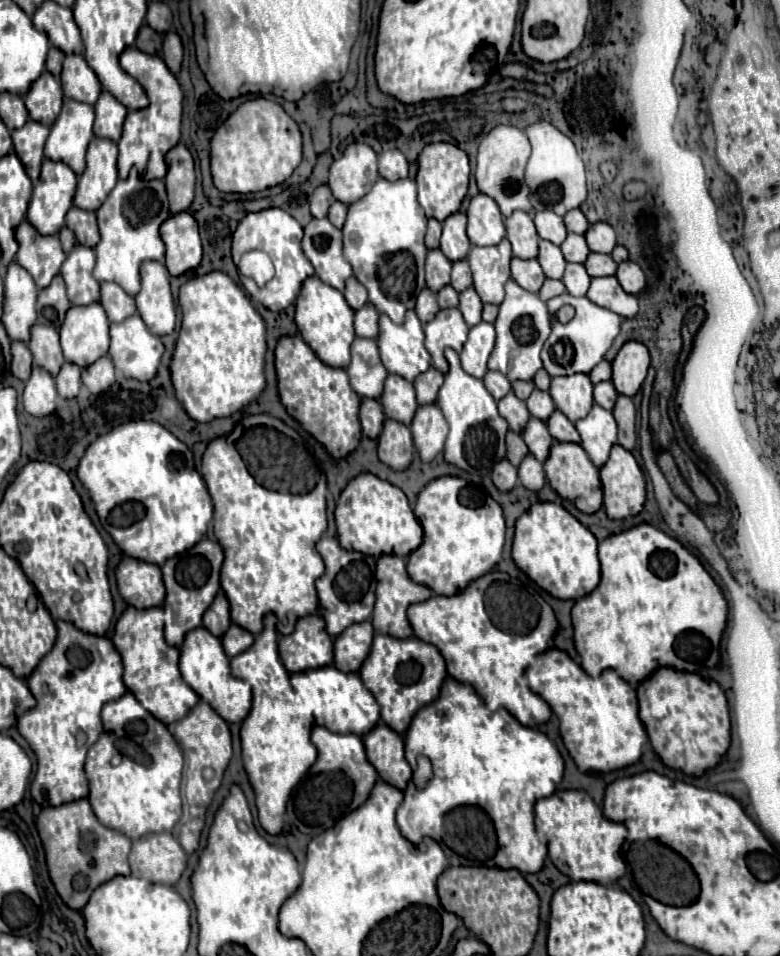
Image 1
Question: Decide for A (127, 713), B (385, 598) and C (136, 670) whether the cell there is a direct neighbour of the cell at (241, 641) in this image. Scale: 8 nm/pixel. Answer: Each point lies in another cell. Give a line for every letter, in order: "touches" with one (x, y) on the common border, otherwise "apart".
A: apart
B: apart
C: apart

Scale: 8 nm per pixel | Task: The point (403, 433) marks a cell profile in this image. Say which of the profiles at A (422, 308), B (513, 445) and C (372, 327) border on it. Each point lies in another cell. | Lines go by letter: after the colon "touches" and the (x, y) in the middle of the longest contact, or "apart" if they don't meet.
A: apart
B: apart
C: apart

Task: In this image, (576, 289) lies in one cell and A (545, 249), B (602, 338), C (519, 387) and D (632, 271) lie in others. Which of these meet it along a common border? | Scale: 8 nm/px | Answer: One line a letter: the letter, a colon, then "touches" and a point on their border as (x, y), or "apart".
A: touches (563, 270)
B: touches (574, 295)
C: apart
D: apart

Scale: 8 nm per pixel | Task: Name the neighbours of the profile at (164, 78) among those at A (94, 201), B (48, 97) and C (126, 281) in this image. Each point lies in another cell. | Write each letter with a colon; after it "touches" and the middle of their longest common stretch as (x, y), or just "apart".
A: touches (117, 161)
B: apart
C: touches (138, 175)

